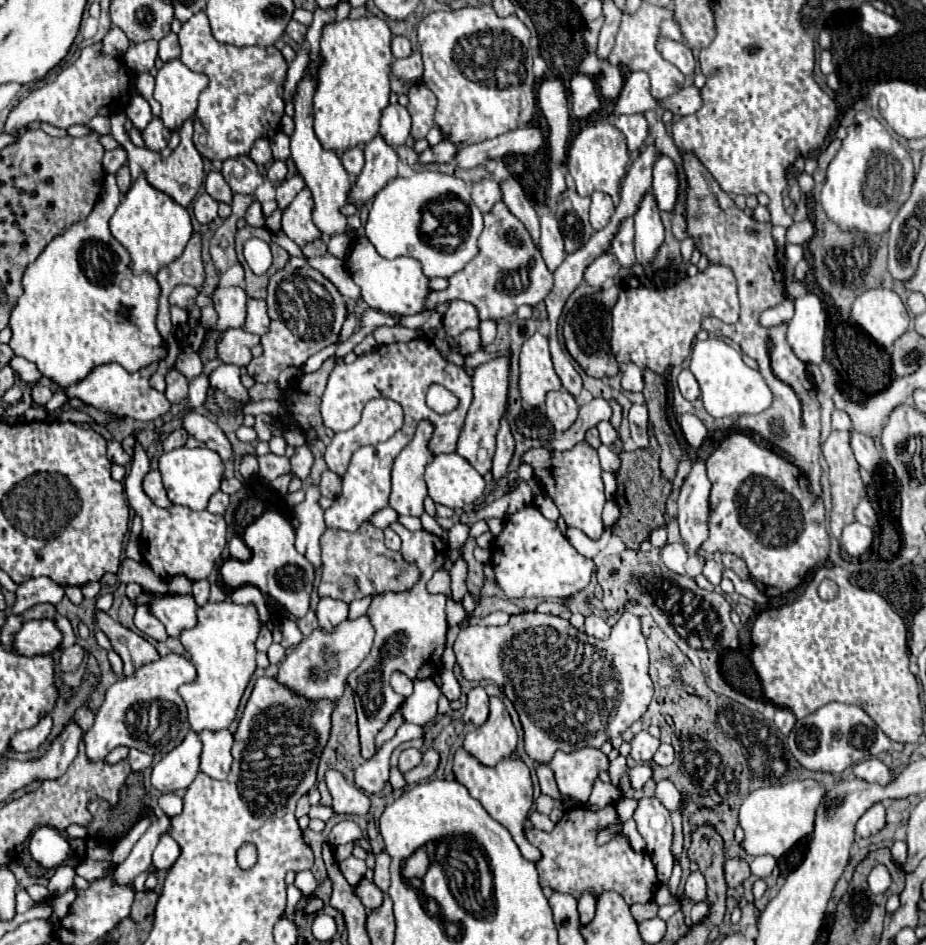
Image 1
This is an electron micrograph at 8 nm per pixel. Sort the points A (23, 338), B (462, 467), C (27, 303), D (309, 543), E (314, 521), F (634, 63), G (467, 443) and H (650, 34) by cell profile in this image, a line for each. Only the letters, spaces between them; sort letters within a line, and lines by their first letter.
A C
B
D E
F H
G

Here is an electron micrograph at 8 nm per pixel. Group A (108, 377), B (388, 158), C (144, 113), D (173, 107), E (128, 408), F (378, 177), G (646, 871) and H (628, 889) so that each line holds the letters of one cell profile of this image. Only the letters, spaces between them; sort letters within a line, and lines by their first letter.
A E
B F
C
D
G H

